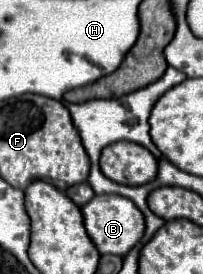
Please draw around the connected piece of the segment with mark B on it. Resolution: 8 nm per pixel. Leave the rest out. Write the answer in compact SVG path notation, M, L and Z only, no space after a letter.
M94 196L88 204L82 208L84 226L90 236L90 240L96 244L100 254L118 254L124 256L142 236L144 236L144 216L142 212L124 196Z

